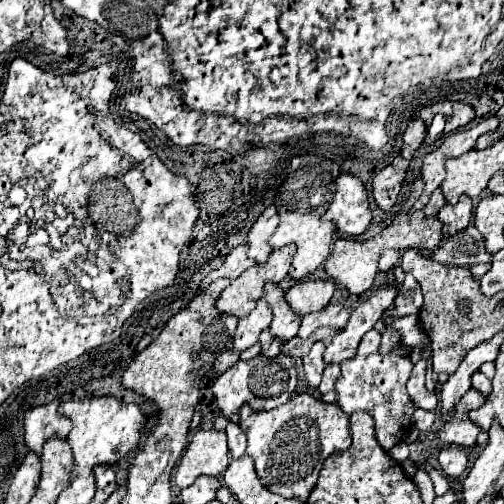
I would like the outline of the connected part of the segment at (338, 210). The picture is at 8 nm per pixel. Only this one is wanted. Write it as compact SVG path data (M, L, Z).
M342 174L336 180L336 186L338 190L324 214L324 220L334 220L340 234L364 234L372 222L372 210L362 180L352 174Z

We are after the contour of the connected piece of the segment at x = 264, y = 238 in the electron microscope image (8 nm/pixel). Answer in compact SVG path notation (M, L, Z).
M268 206L268 208L260 214L260 218L256 220L256 224L252 226L252 230L250 230L250 234L248 234L248 246L250 246L250 256L252 256L258 264L262 264L262 262L268 260L268 256L270 256L270 252L272 252L268 240L270 240L270 236L276 232L278 224L280 224L280 218L278 218L276 206Z

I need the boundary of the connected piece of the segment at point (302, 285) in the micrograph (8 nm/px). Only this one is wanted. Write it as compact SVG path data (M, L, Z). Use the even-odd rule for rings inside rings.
M302 280L288 288L286 300L296 314L306 316L310 312L320 312L324 306L328 306L332 294L334 294L332 280Z

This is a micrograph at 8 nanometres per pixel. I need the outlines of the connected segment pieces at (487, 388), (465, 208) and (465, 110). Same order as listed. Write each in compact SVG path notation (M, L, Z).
M476 372L474 376L472 376L472 388L476 388L476 390L480 390L482 394L490 394L492 392L492 382L486 378L486 376L482 376L482 372Z
M462 196L458 204L446 204L438 212L438 218L442 220L444 230L448 234L456 234L464 230L470 224L470 216L472 216L472 200L468 196Z
M450 102L446 116L448 116L448 120L446 120L444 134L454 132L454 130L466 126L468 122L472 122L474 120L474 108L468 104L462 104L462 102Z

